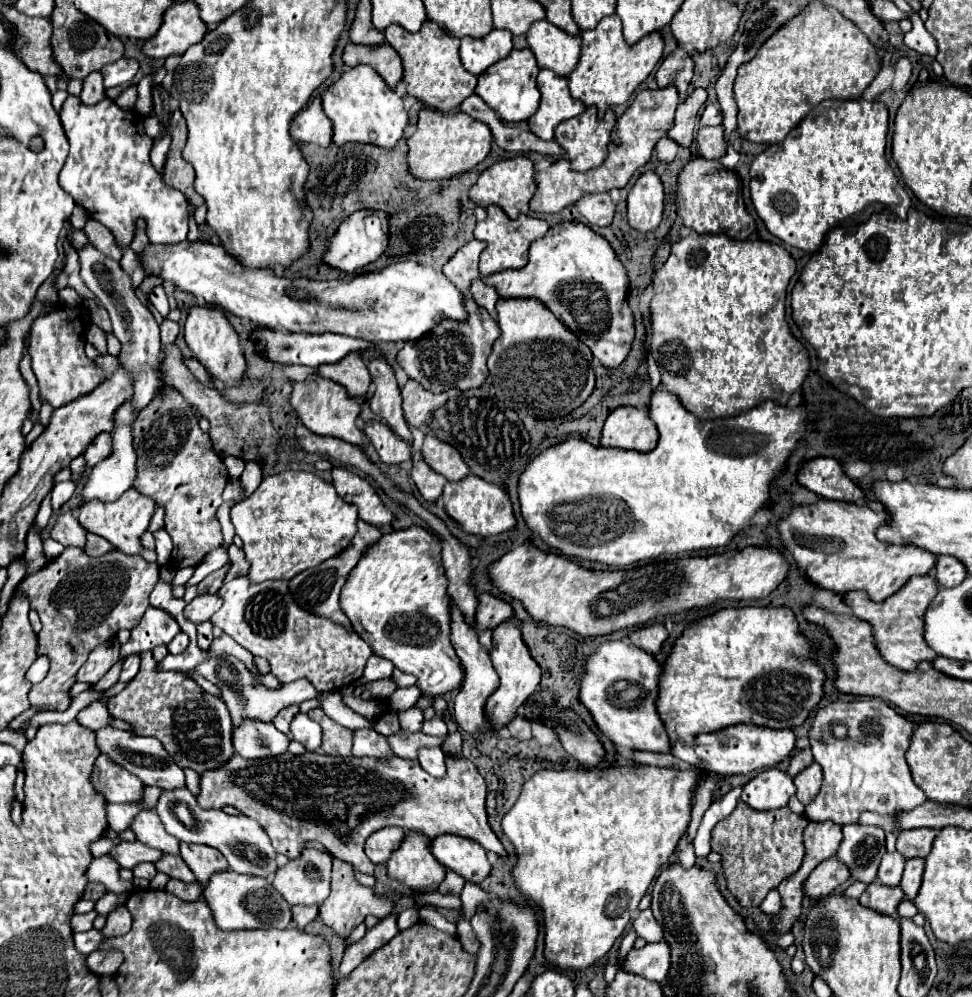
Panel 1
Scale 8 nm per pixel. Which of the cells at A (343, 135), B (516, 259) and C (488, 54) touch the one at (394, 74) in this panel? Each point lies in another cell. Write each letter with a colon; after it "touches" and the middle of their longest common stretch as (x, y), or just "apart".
A: touches (376, 72)
B: apart
C: apart

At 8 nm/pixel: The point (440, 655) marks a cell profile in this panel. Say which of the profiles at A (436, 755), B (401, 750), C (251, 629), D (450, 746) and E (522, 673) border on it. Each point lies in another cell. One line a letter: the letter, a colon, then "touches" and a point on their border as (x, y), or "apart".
A: apart
B: apart
C: touches (362, 638)
D: apart
E: apart

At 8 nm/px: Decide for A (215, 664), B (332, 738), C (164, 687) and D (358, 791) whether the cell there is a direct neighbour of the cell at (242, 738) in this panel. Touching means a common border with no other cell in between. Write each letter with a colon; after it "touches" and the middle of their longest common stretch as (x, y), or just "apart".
A: touches (253, 719)
B: apart
C: touches (232, 741)
D: touches (260, 757)

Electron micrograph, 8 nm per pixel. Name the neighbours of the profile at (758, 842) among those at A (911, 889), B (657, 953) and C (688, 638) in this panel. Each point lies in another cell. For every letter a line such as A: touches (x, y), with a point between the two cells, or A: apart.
A: apart
B: apart
C: apart

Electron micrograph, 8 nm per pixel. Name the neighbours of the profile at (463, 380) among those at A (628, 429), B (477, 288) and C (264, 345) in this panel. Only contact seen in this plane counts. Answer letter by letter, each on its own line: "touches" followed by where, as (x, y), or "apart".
A: apart
B: touches (481, 307)
C: touches (445, 320)

